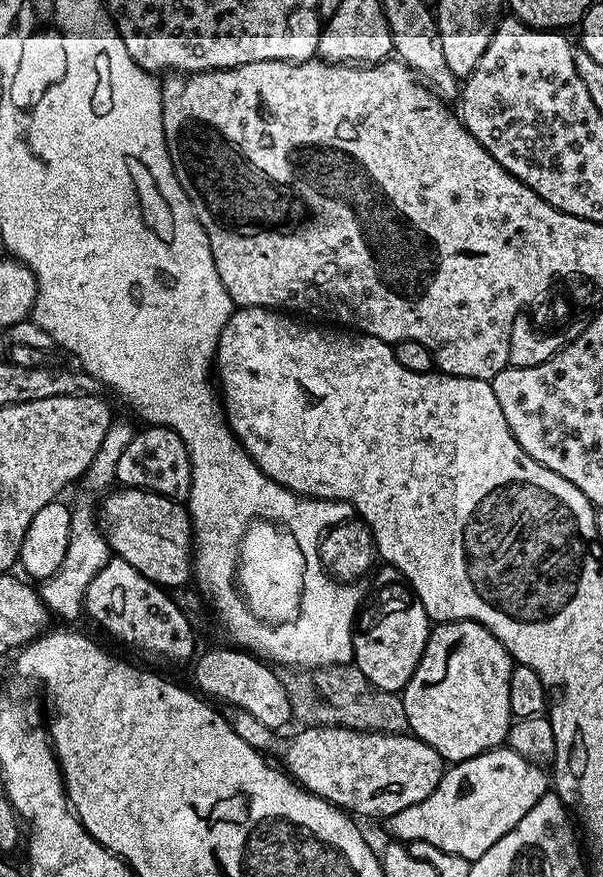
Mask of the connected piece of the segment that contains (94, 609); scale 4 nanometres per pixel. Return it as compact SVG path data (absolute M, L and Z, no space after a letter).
M109 559L108 564L98 570L94 582L90 582L86 590L83 611L86 616L88 612L89 618L102 631L109 632L114 639L140 652L149 652L164 660L191 661L197 651L196 640L192 637L194 625L177 606L175 599L159 584L138 574L138 570L125 560Z

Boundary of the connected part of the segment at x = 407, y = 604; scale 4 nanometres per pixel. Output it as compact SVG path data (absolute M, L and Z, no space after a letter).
M380 588L372 597L367 597L366 608L372 613L369 616L361 615L358 627L352 633L352 660L362 674L374 686L378 686L387 692L403 693L404 687L410 682L422 654L426 650L426 642L430 631L430 621L422 602L411 591L391 592L388 588Z

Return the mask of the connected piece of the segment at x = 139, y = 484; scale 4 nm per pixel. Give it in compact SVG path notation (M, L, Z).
M144 426L132 437L130 446L122 454L116 471L116 484L125 488L141 488L157 492L172 500L187 501L192 485L192 463L186 442L172 428Z

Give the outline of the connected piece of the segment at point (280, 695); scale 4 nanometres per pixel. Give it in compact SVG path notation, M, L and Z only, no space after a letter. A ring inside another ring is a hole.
M235 646L227 647L212 648L204 653L201 651L195 657L196 669L192 672L193 678L196 679L195 687L213 701L225 700L225 705L246 710L267 728L279 730L290 724L292 711L290 702L286 698L286 688L281 673L276 673L279 671L271 663L265 662L261 657L253 656L251 652L245 652Z

